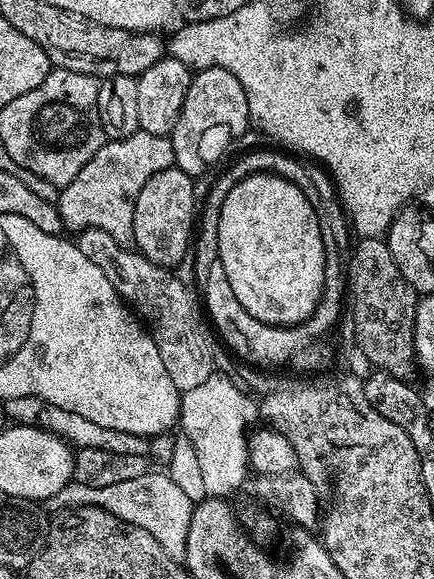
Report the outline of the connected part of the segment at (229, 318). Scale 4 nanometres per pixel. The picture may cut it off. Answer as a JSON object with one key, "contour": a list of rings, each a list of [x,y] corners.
{"contour":[[[279,149],[273,151],[248,151],[240,155],[229,167],[224,167],[219,172],[224,179],[237,179],[242,181],[251,175],[277,175],[283,179],[290,179],[302,193],[306,193],[306,201],[314,205],[315,215],[318,217],[319,229],[322,230],[322,245],[324,246],[324,284],[322,285],[322,297],[314,309],[314,313],[308,318],[307,323],[296,323],[293,327],[279,327],[270,325],[266,321],[258,321],[258,317],[250,317],[246,309],[242,309],[242,301],[234,297],[234,289],[230,289],[230,280],[226,278],[226,269],[216,262],[210,265],[210,273],[202,281],[204,287],[204,299],[202,295],[202,307],[206,312],[207,322],[211,330],[233,351],[237,360],[243,361],[250,367],[261,369],[280,369],[276,367],[289,367],[292,373],[320,373],[325,370],[324,362],[328,359],[332,347],[324,335],[311,331],[311,327],[321,327],[328,331],[340,319],[340,306],[346,303],[346,267],[342,262],[342,255],[349,248],[348,235],[350,227],[343,208],[339,204],[339,196],[336,194],[335,182],[322,181],[318,184],[312,180],[312,175],[299,163],[299,158],[291,154],[284,154]]]}

